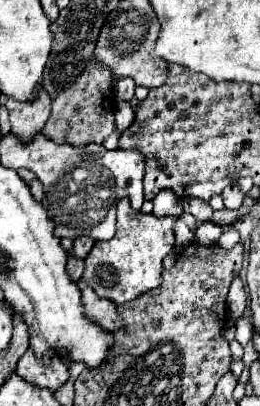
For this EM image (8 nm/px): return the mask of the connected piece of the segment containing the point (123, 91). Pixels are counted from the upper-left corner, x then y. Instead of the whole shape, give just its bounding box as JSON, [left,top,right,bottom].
[115,79,135,101]

